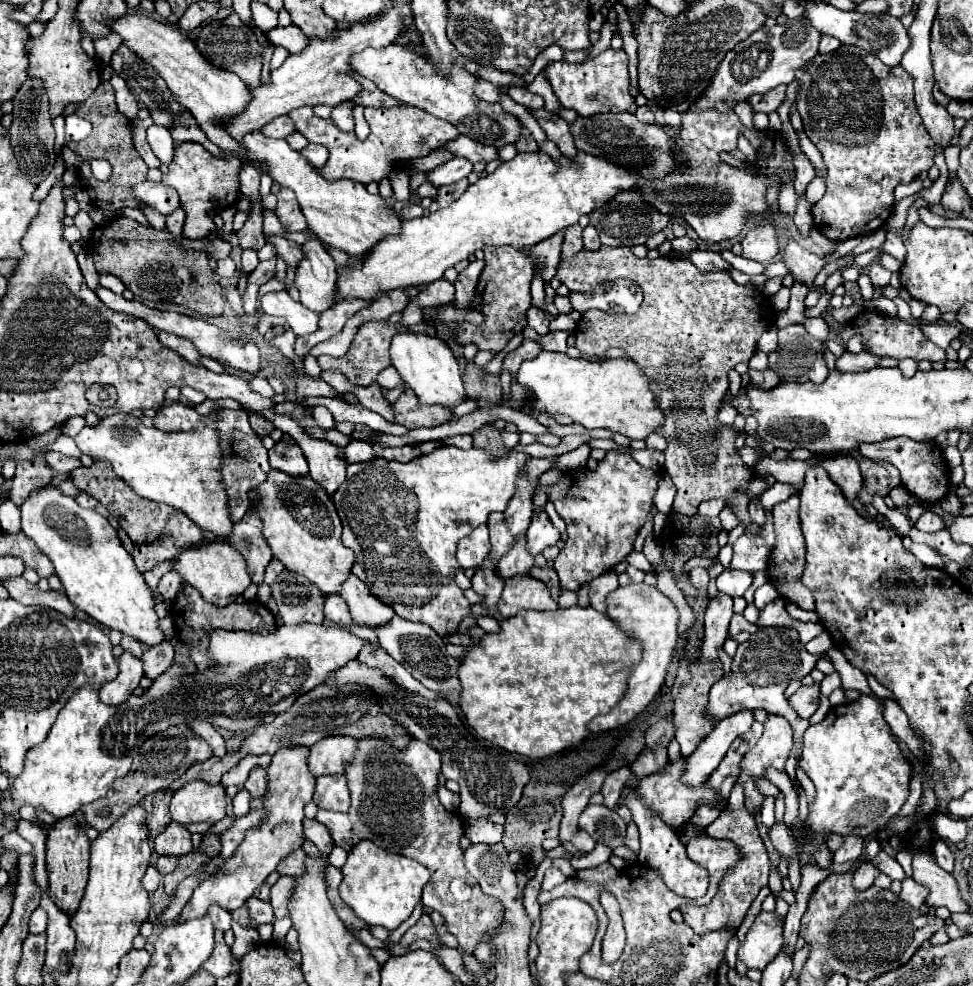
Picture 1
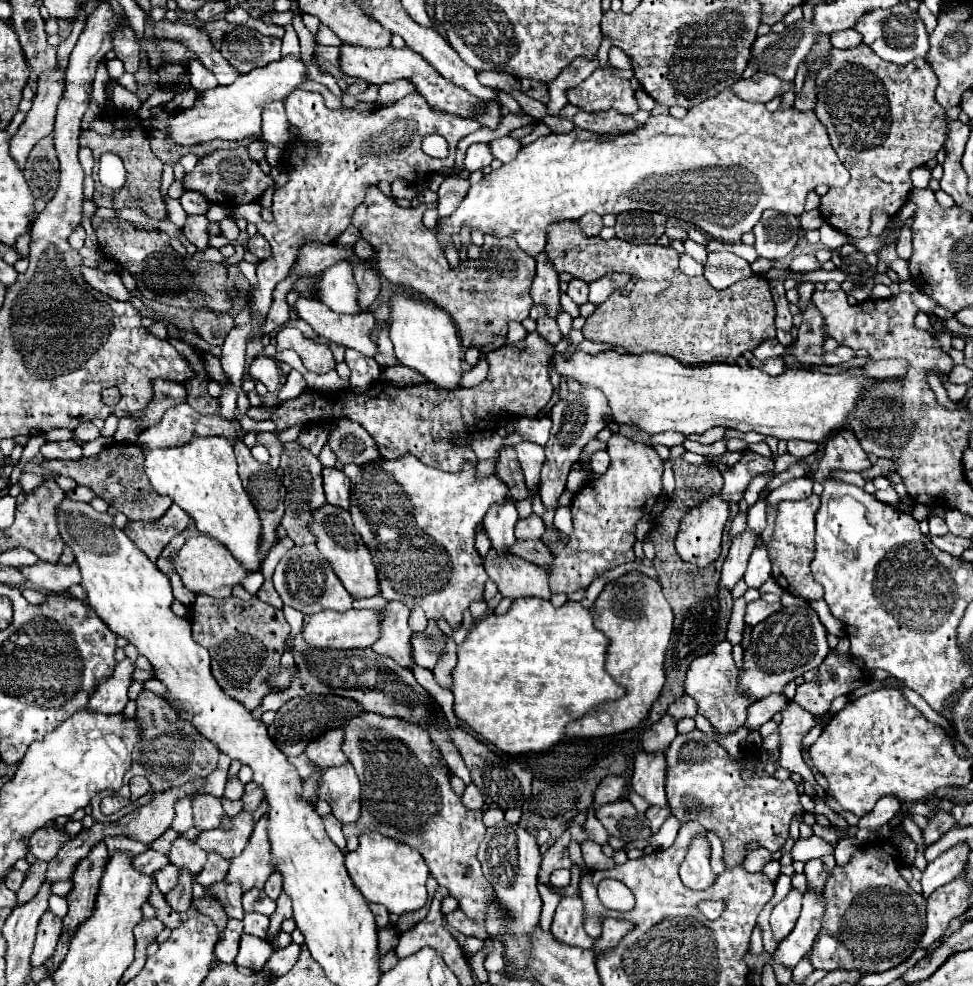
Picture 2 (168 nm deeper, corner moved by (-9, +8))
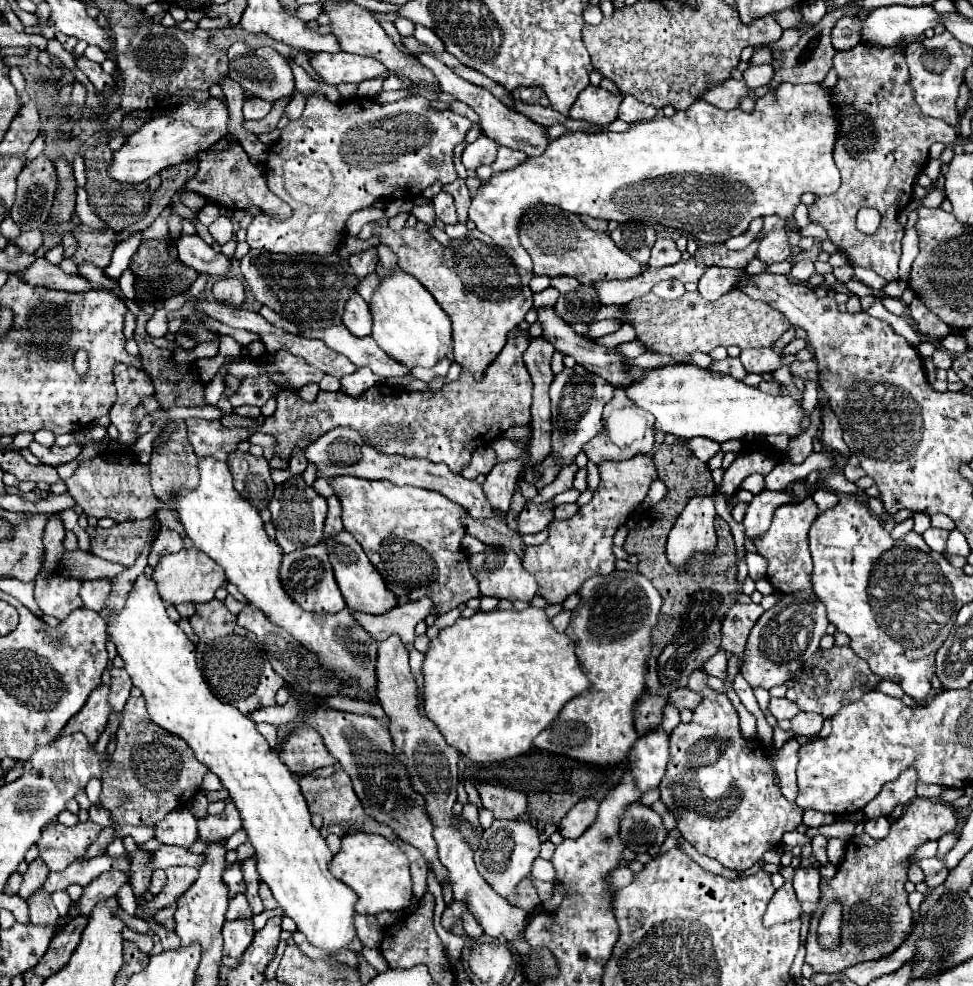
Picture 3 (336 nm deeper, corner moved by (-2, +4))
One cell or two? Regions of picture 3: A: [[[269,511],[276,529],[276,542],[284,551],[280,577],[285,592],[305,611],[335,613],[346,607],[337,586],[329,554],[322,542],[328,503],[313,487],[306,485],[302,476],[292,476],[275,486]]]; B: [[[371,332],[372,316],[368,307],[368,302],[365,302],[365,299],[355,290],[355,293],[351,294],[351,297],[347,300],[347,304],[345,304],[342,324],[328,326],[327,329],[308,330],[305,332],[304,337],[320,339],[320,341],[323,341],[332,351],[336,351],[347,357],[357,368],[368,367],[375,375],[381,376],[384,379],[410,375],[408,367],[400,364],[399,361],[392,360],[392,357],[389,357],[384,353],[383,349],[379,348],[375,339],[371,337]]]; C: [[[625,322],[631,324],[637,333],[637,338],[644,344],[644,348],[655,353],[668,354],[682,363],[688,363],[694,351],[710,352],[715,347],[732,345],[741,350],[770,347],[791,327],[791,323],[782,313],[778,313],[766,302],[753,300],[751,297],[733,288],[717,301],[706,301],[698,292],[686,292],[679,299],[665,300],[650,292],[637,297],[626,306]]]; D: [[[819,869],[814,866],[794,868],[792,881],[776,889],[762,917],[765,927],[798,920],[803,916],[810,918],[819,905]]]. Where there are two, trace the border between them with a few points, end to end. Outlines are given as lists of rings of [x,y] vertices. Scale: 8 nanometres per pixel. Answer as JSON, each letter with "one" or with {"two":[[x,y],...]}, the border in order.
{"A":{"two":[[322,542],[296,548],[284,554]]},"B":{"two":[[342,324],[355,336],[369,335]]},"C":"one","D":{"two":[[792,881],[791,884],[798,899],[802,916]]}}

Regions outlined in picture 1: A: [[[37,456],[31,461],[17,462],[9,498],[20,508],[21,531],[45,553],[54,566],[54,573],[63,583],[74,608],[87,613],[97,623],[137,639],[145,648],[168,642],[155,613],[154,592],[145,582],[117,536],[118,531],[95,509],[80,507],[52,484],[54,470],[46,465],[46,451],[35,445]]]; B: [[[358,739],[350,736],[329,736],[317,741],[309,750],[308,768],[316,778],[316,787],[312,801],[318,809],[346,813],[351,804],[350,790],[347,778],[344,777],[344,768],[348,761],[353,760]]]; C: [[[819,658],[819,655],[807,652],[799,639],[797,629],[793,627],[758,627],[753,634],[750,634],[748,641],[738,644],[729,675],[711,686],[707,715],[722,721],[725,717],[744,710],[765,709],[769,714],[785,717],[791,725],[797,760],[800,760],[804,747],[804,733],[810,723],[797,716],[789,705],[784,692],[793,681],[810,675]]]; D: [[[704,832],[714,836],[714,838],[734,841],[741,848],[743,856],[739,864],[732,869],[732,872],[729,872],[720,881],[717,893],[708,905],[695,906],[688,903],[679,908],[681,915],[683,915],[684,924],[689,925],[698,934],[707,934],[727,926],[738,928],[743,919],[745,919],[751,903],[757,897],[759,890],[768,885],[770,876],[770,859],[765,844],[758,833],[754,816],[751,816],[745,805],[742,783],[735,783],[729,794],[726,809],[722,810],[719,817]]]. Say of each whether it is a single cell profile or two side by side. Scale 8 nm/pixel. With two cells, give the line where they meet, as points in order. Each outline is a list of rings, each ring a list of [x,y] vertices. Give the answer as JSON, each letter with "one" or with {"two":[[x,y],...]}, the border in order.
{"A":{"two":[[51,484],[37,488],[22,503],[20,508]]},"B":{"two":[[343,774],[323,774],[315,777]]},"C":"one","D":"one"}

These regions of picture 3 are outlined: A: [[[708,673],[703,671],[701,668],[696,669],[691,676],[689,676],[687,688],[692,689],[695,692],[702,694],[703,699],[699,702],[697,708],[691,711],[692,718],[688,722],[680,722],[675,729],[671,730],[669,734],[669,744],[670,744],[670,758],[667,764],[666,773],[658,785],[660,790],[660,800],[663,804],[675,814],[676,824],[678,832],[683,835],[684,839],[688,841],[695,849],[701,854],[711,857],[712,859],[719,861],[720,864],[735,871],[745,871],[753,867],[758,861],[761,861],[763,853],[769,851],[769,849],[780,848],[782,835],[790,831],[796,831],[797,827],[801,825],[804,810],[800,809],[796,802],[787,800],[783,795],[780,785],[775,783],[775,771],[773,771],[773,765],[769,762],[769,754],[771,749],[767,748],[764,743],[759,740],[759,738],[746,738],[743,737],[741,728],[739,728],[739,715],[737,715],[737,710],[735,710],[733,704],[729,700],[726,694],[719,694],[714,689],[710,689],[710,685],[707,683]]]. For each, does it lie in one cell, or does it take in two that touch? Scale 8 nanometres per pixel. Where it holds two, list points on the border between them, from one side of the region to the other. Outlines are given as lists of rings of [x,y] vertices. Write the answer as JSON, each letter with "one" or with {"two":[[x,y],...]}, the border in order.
{"A":"one"}

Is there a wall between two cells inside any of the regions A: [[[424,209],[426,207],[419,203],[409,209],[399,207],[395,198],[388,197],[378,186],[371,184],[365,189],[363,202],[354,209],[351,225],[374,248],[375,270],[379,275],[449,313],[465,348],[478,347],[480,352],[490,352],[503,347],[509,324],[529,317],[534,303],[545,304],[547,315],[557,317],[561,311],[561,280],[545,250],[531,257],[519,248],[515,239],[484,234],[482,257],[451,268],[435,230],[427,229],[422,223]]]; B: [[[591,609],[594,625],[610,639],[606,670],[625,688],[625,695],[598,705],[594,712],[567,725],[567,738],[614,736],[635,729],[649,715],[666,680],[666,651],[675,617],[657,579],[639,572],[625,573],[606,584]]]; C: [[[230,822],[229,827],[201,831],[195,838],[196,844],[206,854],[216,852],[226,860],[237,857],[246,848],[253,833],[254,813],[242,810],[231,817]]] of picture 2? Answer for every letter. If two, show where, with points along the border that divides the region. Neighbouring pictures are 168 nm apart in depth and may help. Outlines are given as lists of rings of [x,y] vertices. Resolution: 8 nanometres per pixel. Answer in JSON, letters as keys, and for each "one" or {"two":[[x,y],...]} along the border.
{"A":{"two":[[535,257],[535,271],[529,288],[529,294],[535,302]]},"B":"one","C":"one"}

